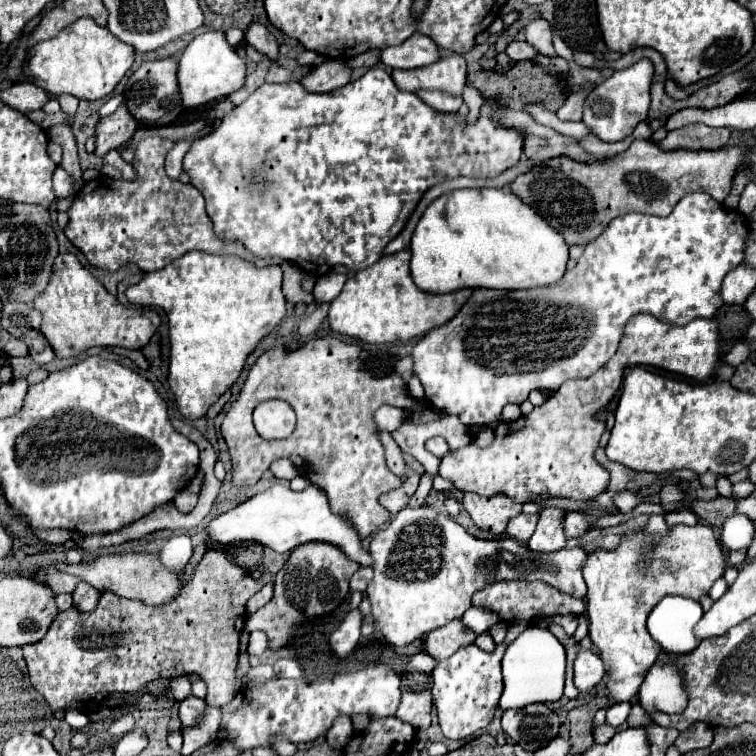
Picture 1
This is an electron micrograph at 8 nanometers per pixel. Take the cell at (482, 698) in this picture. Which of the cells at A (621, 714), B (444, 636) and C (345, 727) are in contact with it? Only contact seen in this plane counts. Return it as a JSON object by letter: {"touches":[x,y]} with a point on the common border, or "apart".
{"A":"apart","B":{"touches":[455,652]},"C":"apart"}

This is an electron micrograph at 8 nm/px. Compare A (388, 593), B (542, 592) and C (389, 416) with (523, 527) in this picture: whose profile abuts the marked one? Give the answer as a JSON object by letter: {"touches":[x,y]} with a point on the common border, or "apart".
{"A":{"touches":[516,539]},"B":"apart","C":"apart"}

